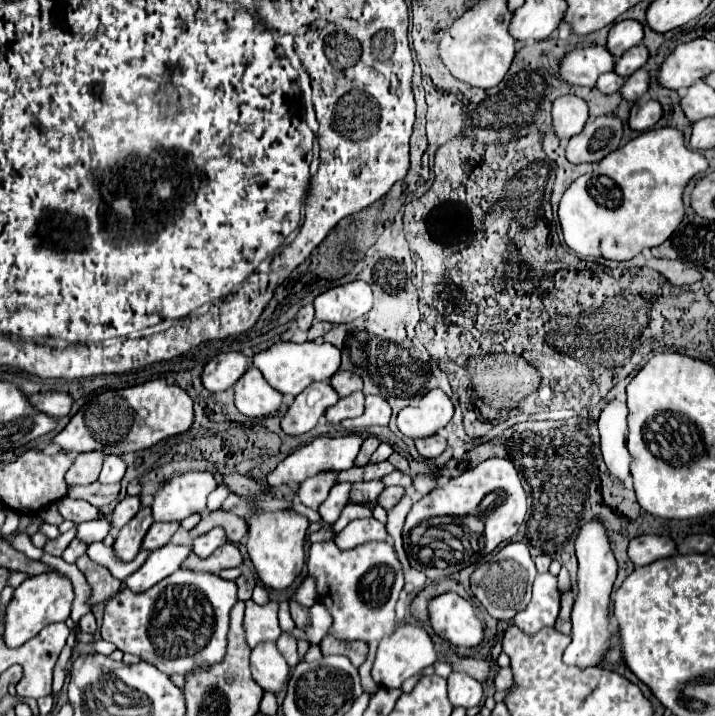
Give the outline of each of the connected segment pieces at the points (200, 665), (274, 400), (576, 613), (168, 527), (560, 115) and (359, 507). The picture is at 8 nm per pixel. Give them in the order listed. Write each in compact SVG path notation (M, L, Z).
M178 570L142 594L122 588L106 602L102 638L136 654L164 674L190 674L216 666L226 656L230 610L238 602L236 582L198 570Z
M250 366L248 372L234 384L236 394L236 408L244 416L272 416L284 402L284 396L276 392L262 376L256 366Z
M590 520L580 528L576 536L576 558L578 558L578 596L572 608L572 642L564 652L564 662L588 668L600 664L610 642L608 606L618 572L618 564L610 548L606 526L600 520Z
M154 522L142 542L142 548L146 550L156 550L164 544L170 542L172 534L180 528L180 522L166 522L166 524L160 524L160 522Z
M572 94L556 98L552 106L552 128L560 144L570 140L574 134L582 132L586 118L588 118L588 106L582 98Z
M350 502L350 504L346 504L344 506L344 510L342 510L342 514L340 514L340 518L332 524L332 530L338 534L348 522L352 522L352 520L358 520L358 518L370 518L372 516L372 510L370 510L370 506L366 506L366 504L354 504L354 502Z

